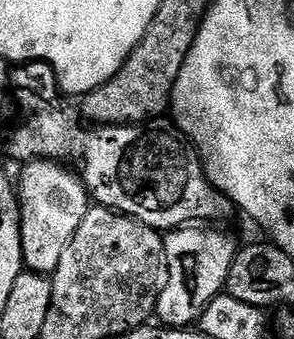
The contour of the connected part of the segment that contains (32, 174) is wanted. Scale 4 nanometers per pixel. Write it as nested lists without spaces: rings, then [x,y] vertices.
[[[31,161],[21,166],[22,174],[16,177],[16,192],[22,211],[22,259],[31,273],[52,275],[60,267],[60,255],[72,243],[72,235],[84,223],[92,208],[86,184],[73,168],[65,169],[57,161]]]

